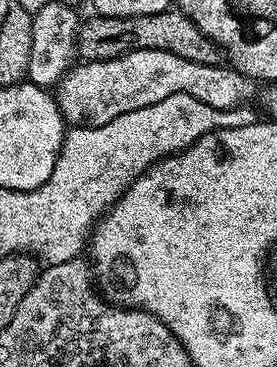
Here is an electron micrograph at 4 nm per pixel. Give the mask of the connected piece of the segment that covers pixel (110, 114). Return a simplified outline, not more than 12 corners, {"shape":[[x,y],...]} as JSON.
{"shape":[[165,50],[71,67],[54,95],[69,125],[99,127],[184,94],[245,105],[255,81]]}

